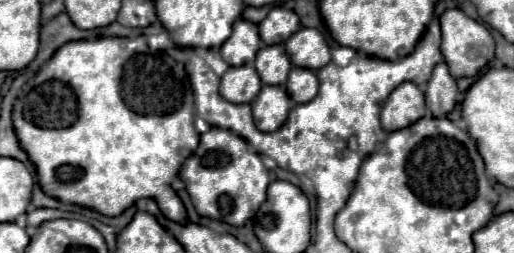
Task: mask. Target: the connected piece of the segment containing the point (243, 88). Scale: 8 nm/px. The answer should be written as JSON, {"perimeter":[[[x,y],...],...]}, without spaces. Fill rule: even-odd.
{"perimeter":[[[233,66],[221,76],[219,94],[233,104],[251,102],[259,94],[259,90],[261,82],[253,66]]]}

